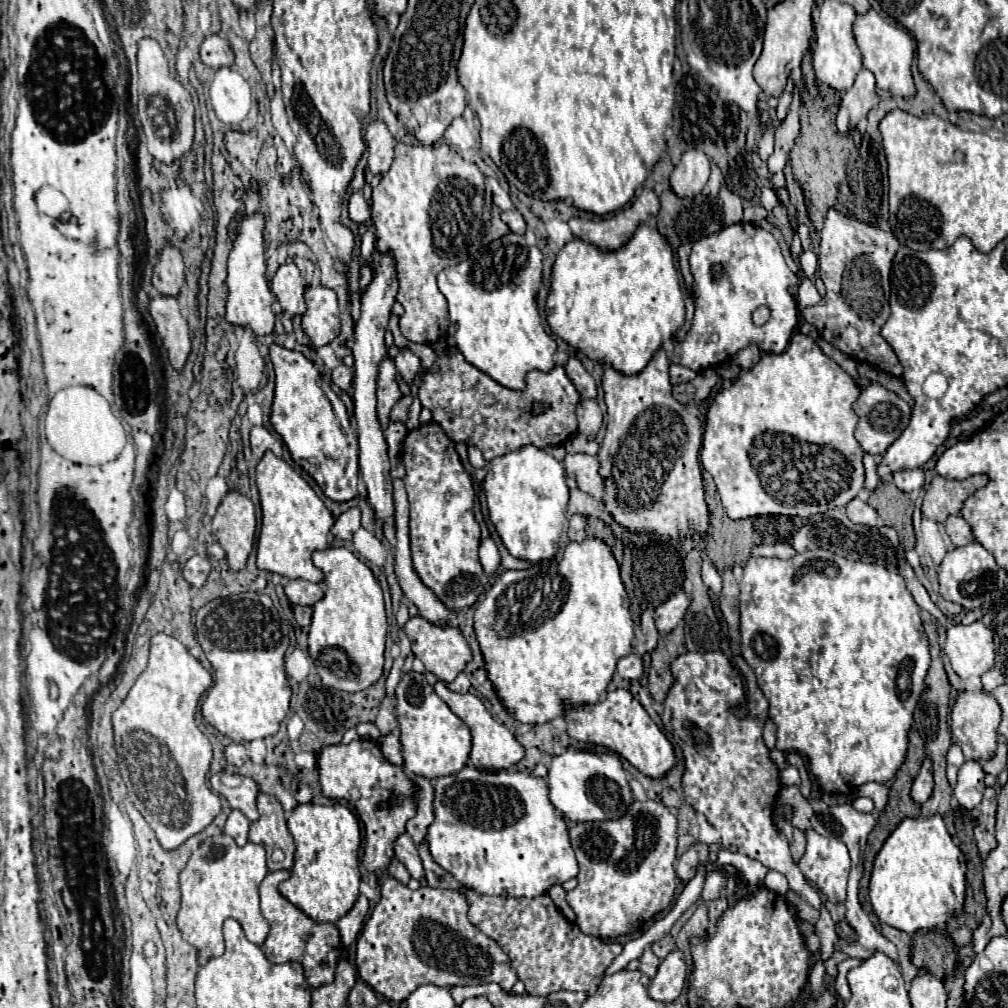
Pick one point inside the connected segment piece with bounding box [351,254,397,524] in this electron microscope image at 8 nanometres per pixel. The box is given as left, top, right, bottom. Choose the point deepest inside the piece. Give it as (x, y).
(369, 350)

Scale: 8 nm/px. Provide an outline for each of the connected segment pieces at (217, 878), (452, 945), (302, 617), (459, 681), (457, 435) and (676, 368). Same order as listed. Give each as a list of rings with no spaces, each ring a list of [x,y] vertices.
[[[225,834],[213,836],[213,838],[205,840],[205,842],[197,848],[197,852],[191,854],[189,862],[185,864],[185,868],[183,868],[181,874],[179,874],[179,884],[181,884],[181,908],[179,908],[179,912],[177,912],[177,928],[179,928],[181,936],[183,936],[183,940],[189,942],[191,946],[195,946],[195,950],[197,950],[197,964],[199,964],[198,950],[206,950],[206,953],[210,953],[210,958],[221,956],[221,954],[225,952],[225,944],[223,944],[223,922],[225,922],[225,918],[235,918],[235,920],[241,924],[241,928],[243,928],[243,932],[245,932],[245,936],[247,936],[249,942],[253,942],[253,944],[257,944],[257,946],[261,946],[261,944],[265,942],[265,938],[267,938],[267,934],[269,934],[269,922],[267,922],[267,920],[263,918],[263,914],[259,912],[259,884],[263,882],[263,878],[267,876],[267,872],[269,872],[269,870],[267,870],[267,864],[265,864],[265,848],[263,848],[263,846],[253,844],[253,842],[247,842],[245,846],[237,846],[235,840],[233,840],[231,836],[225,836]]]
[[[385,878],[381,884],[381,898],[373,906],[367,924],[357,938],[355,964],[361,980],[369,984],[375,992],[383,994],[389,1002],[403,1002],[415,988],[421,984],[435,986],[471,986],[471,984],[487,984],[497,982],[505,992],[511,992],[517,982],[517,974],[511,968],[509,956],[501,950],[501,946],[477,930],[467,918],[467,900],[457,890],[439,890],[421,886],[419,890],[409,890],[393,878]]]
[[[293,606],[293,614],[301,628],[307,628],[311,624],[311,608],[309,606]]]
[[[461,672],[453,682],[449,682],[449,684],[447,684],[447,688],[449,688],[449,690],[453,690],[453,692],[461,692],[461,694],[465,694],[465,692],[469,692],[471,684],[469,684],[467,676]]]
[[[447,348],[439,354],[435,366],[425,374],[417,398],[423,408],[431,410],[433,422],[439,424],[453,442],[477,446],[487,462],[529,444],[537,448],[563,444],[577,432],[575,406],[581,400],[563,366],[555,366],[551,372],[529,372],[527,388],[515,392],[465,362],[457,348]]]
[[[671,364],[670,366],[670,381],[672,385],[685,384],[685,382],[691,382],[695,378],[695,372],[680,366],[679,364]]]

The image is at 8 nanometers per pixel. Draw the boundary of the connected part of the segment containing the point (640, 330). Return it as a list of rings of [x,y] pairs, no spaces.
[[[641,224],[633,238],[615,252],[603,252],[581,240],[567,242],[553,264],[551,292],[547,296],[545,316],[551,330],[567,344],[581,350],[587,358],[609,364],[625,376],[635,376],[649,364],[663,342],[671,340],[685,322],[685,300],[669,242],[647,224]]]

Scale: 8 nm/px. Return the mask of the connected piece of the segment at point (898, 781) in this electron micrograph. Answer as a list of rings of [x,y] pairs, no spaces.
[[[911,730],[907,758],[905,758],[903,766],[897,770],[897,776],[895,776],[895,780],[891,784],[891,792],[889,792],[889,802],[877,820],[875,832],[869,836],[871,846],[881,846],[887,840],[887,836],[899,826],[899,822],[903,818],[909,818],[909,816],[917,818],[921,814],[921,806],[911,800],[909,790],[911,790],[911,784],[913,784],[923,760],[925,760],[923,740],[917,730]]]

